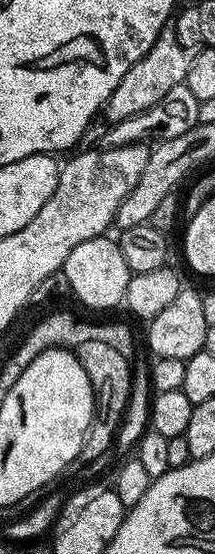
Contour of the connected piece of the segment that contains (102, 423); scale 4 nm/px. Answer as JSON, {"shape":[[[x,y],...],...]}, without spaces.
{"shape":[[[84,341],[75,348],[75,354],[83,369],[87,369],[87,377],[91,381],[95,416],[92,425],[89,426],[89,434],[85,436],[85,444],[81,447],[79,459],[80,462],[93,463],[113,443],[113,434],[116,433],[117,426],[121,423],[121,414],[129,403],[133,371],[129,368],[131,359],[104,341]]]}

